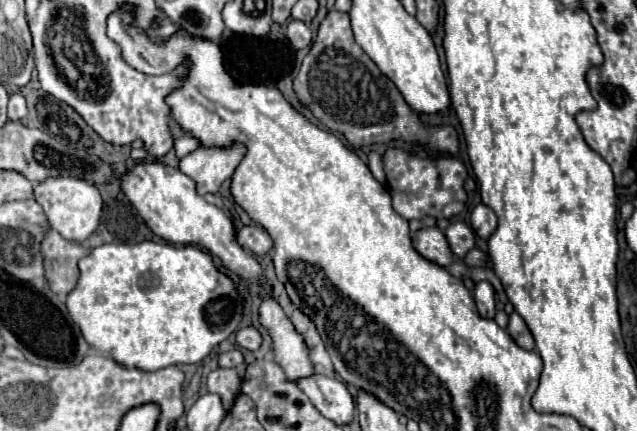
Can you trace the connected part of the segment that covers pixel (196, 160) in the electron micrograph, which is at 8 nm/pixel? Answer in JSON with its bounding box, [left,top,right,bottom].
[180,147,244,193]

